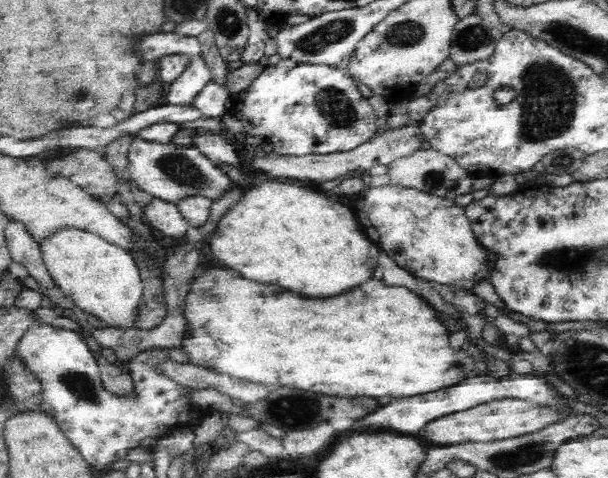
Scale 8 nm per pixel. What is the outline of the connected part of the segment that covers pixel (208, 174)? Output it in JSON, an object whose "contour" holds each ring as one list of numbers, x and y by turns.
{"contour":[[135,136,126,153,126,170,129,178,140,189,154,198,177,203,185,194,205,194,213,201,231,189,232,181,216,163,206,155,189,147,174,143,147,141]]}

